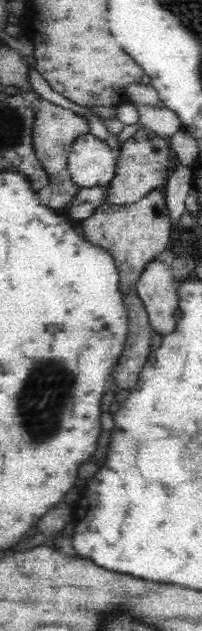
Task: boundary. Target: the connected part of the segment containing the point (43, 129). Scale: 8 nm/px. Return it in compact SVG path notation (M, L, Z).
M42 99L33 122L33 148L45 172L49 175L59 175L67 170L67 158L74 145L74 140L86 133L88 133L86 119L82 119L70 109L64 109L60 105Z

